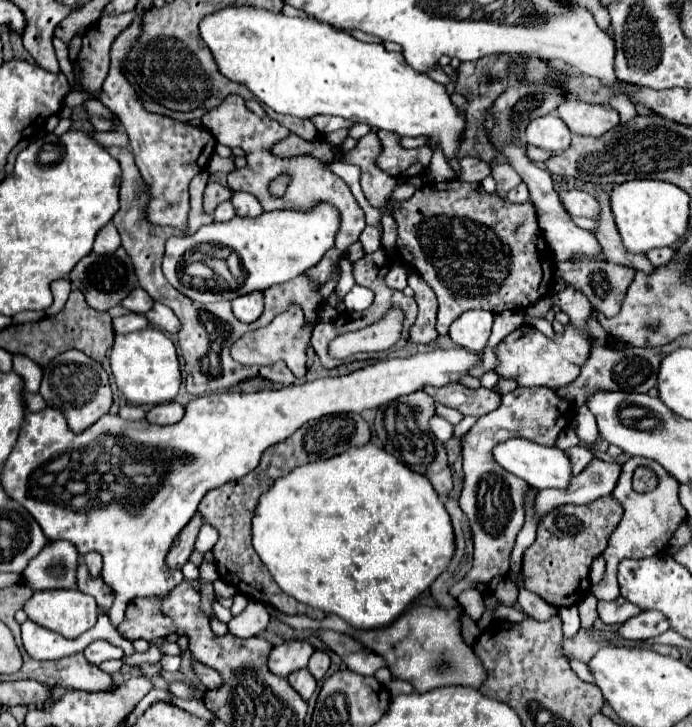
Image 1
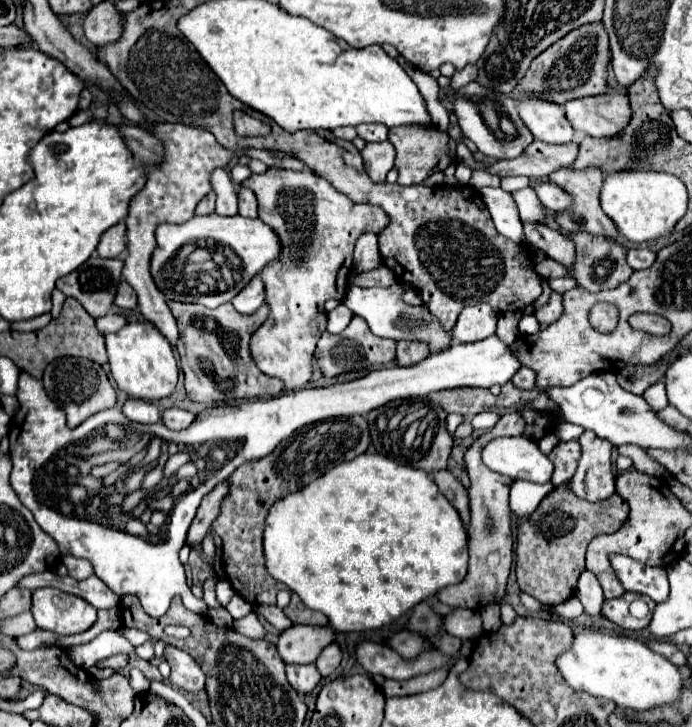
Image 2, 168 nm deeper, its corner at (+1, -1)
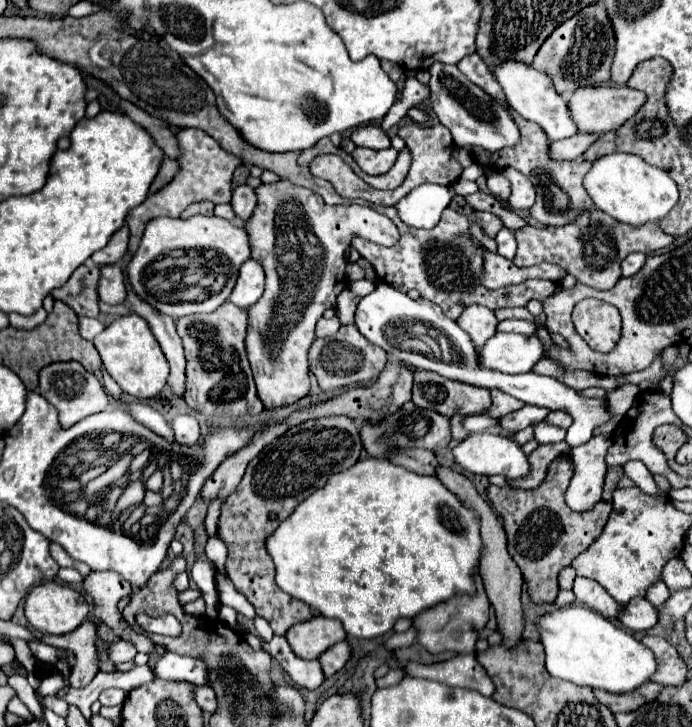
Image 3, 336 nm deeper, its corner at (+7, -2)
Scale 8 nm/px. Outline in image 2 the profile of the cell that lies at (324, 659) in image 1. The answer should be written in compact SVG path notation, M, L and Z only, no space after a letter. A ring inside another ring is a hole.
M330 643L330 645L318 655L318 659L316 659L314 665L316 665L318 673L322 675L322 679L326 679L326 677L338 667L340 659L342 659L342 653L340 653L340 647L338 647L336 643Z

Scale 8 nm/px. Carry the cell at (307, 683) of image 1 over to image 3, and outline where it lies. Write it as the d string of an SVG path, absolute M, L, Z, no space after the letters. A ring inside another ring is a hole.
M274 636L268 644L266 650L270 656L276 658L276 662L286 670L286 674L292 678L294 684L300 688L314 690L324 682L324 672L318 660L302 660L298 658L292 648L288 646L288 640L284 636Z

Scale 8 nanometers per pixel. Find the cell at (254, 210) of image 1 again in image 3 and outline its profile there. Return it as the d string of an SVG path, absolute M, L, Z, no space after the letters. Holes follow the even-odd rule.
M244 184L244 186L238 186L238 188L234 190L230 204L232 204L236 216L246 222L246 220L252 216L254 208L256 208L256 204L258 204L258 198L256 198L256 192L254 192L250 186Z

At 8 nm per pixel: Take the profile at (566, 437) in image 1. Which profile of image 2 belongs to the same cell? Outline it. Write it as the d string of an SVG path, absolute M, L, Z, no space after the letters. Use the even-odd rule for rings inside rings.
M550 431L550 433L546 433L546 435L538 441L538 447L548 455L548 453L558 445L558 443L560 443L560 439L556 437L556 433L554 433L554 431Z

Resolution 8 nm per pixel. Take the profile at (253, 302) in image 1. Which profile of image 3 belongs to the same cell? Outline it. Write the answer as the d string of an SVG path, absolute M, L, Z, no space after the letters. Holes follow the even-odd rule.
M248 258L240 266L240 276L230 294L230 302L236 304L238 308L248 308L262 296L262 292L264 292L264 270L260 262Z

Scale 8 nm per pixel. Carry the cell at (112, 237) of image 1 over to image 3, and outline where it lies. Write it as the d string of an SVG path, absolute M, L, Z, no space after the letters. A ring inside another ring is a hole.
M122 226L118 232L112 234L112 238L108 240L108 244L94 252L92 254L92 260L98 264L98 266L104 266L104 264L116 264L116 262L122 262L124 254L128 252L128 226Z

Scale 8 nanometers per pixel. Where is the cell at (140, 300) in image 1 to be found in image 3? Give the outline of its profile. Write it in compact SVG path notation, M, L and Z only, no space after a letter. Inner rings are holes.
M120 264L100 266L98 298L100 298L100 302L106 302L106 304L120 304L126 298L124 274L122 274Z

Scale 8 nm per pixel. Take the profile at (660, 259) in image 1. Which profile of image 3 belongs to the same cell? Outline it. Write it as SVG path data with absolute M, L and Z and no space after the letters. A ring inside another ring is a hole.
M628 254L626 258L624 258L624 262L622 262L622 276L632 276L632 274L636 274L642 266L644 266L644 262L646 262L646 254Z

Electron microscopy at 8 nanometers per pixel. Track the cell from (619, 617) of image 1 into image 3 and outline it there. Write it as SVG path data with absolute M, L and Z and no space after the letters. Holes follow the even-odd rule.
M632 598L620 614L620 620L632 630L650 630L658 622L658 610L646 598Z

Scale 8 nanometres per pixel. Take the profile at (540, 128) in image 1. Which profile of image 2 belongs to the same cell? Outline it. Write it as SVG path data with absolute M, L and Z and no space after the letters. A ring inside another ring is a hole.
M524 97L518 101L518 111L520 111L520 119L534 135L534 139L552 145L572 143L574 129L566 121L560 105L546 103L534 97Z

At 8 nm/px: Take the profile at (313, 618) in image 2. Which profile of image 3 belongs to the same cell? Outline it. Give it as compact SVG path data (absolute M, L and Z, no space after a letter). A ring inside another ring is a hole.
M348 416L308 420L296 428L290 428L286 436L280 436L268 444L268 448L264 448L248 464L236 492L232 492L222 506L218 532L228 544L226 572L234 586L256 608L256 614L268 620L278 636L284 636L288 628L298 622L306 622L320 612L276 586L274 562L266 552L266 538L296 510L302 500L312 496L316 488L322 488L332 474L354 466L360 452L360 434Z

